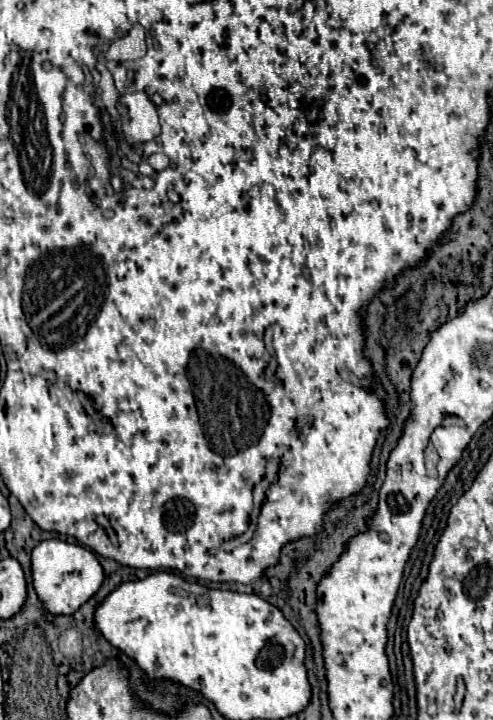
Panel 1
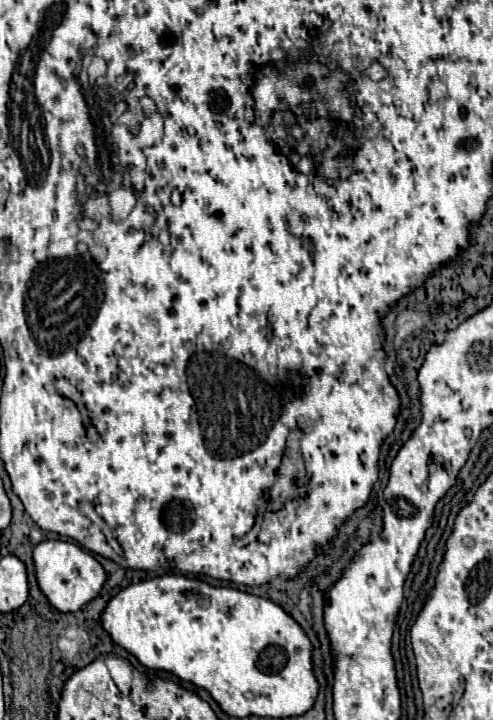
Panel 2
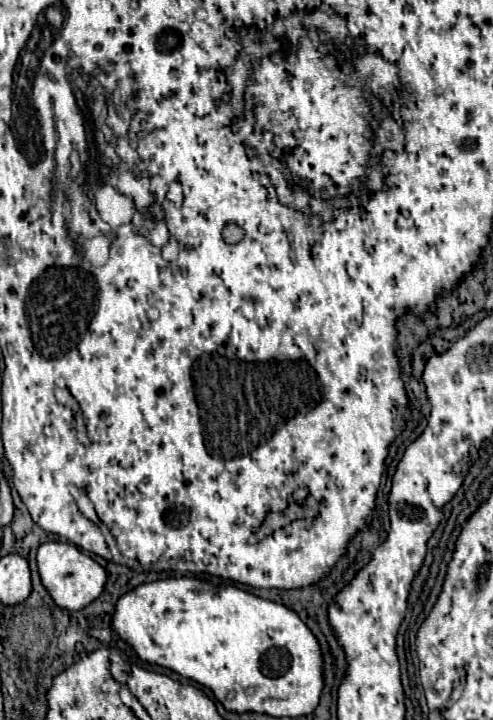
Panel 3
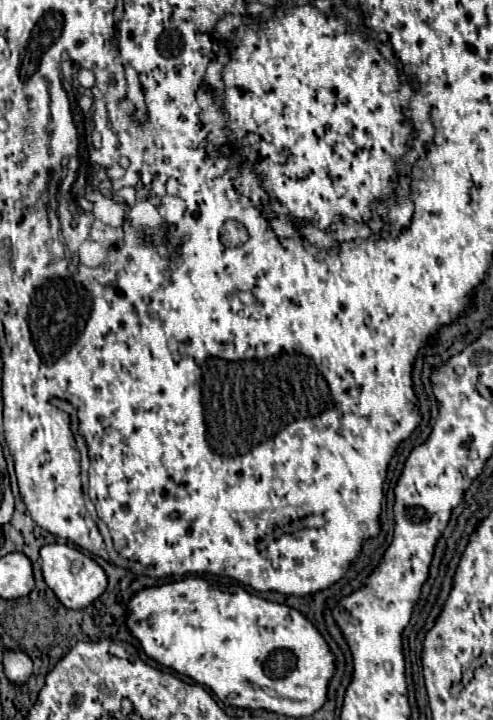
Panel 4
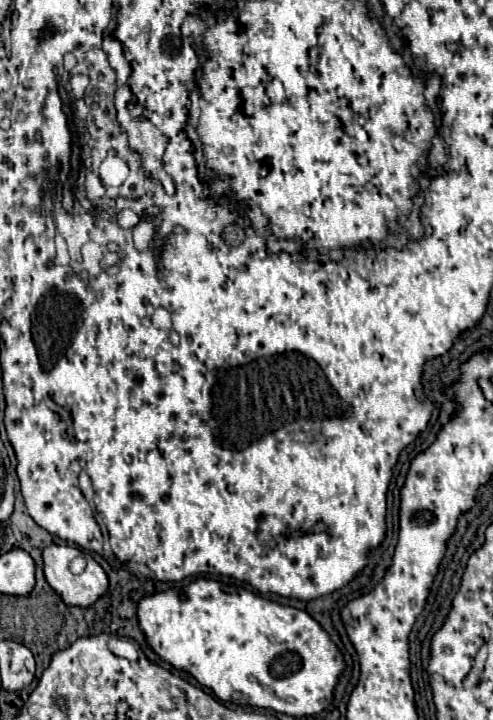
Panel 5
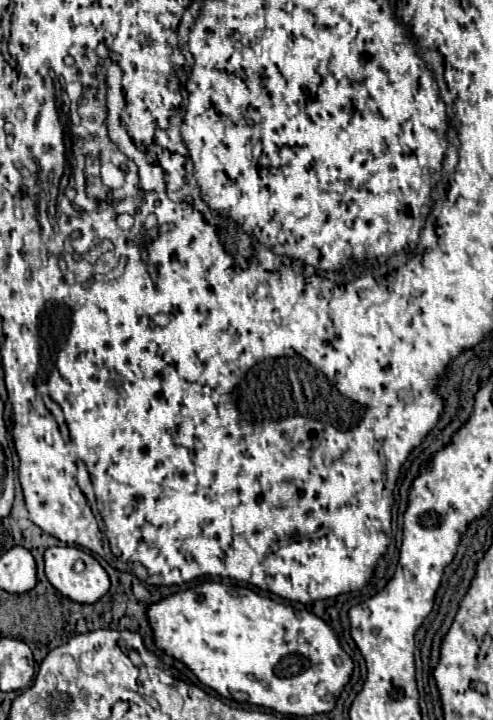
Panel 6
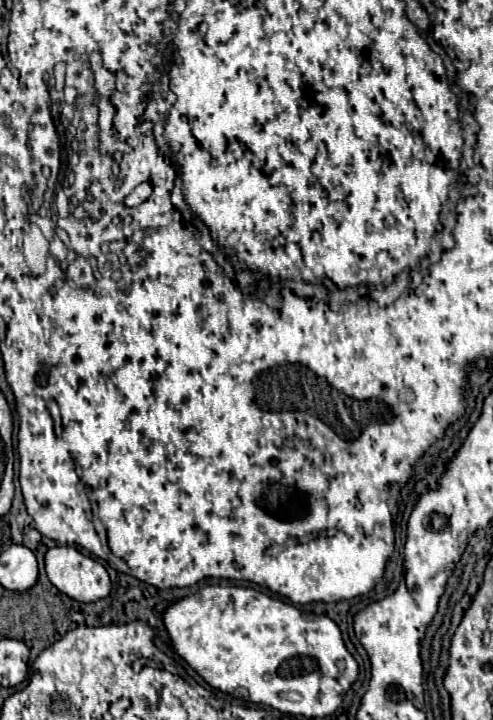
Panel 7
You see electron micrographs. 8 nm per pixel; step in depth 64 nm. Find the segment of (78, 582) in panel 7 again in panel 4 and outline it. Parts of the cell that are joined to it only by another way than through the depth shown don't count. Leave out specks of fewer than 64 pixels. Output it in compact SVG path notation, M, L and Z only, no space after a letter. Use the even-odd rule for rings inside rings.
M48 544L40 548L40 558L42 558L42 574L44 574L44 582L48 584L48 588L56 594L56 598L70 610L82 610L88 604L92 604L104 590L106 590L106 574L104 570L86 554L82 554L78 548L68 546L68 544ZM74 560L82 562L80 572L72 572L70 566Z

